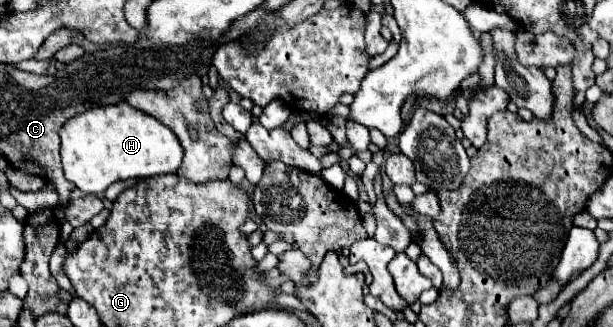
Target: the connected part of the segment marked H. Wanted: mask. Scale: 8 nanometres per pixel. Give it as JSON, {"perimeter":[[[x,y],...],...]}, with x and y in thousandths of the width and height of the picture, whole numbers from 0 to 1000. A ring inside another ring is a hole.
{"perimeter":[[[206,309],[117,358],[101,388],[98,425],[104,535],[140,596],[166,596],[176,566],[202,547],[287,529],[300,480],[300,456],[277,388]]]}

